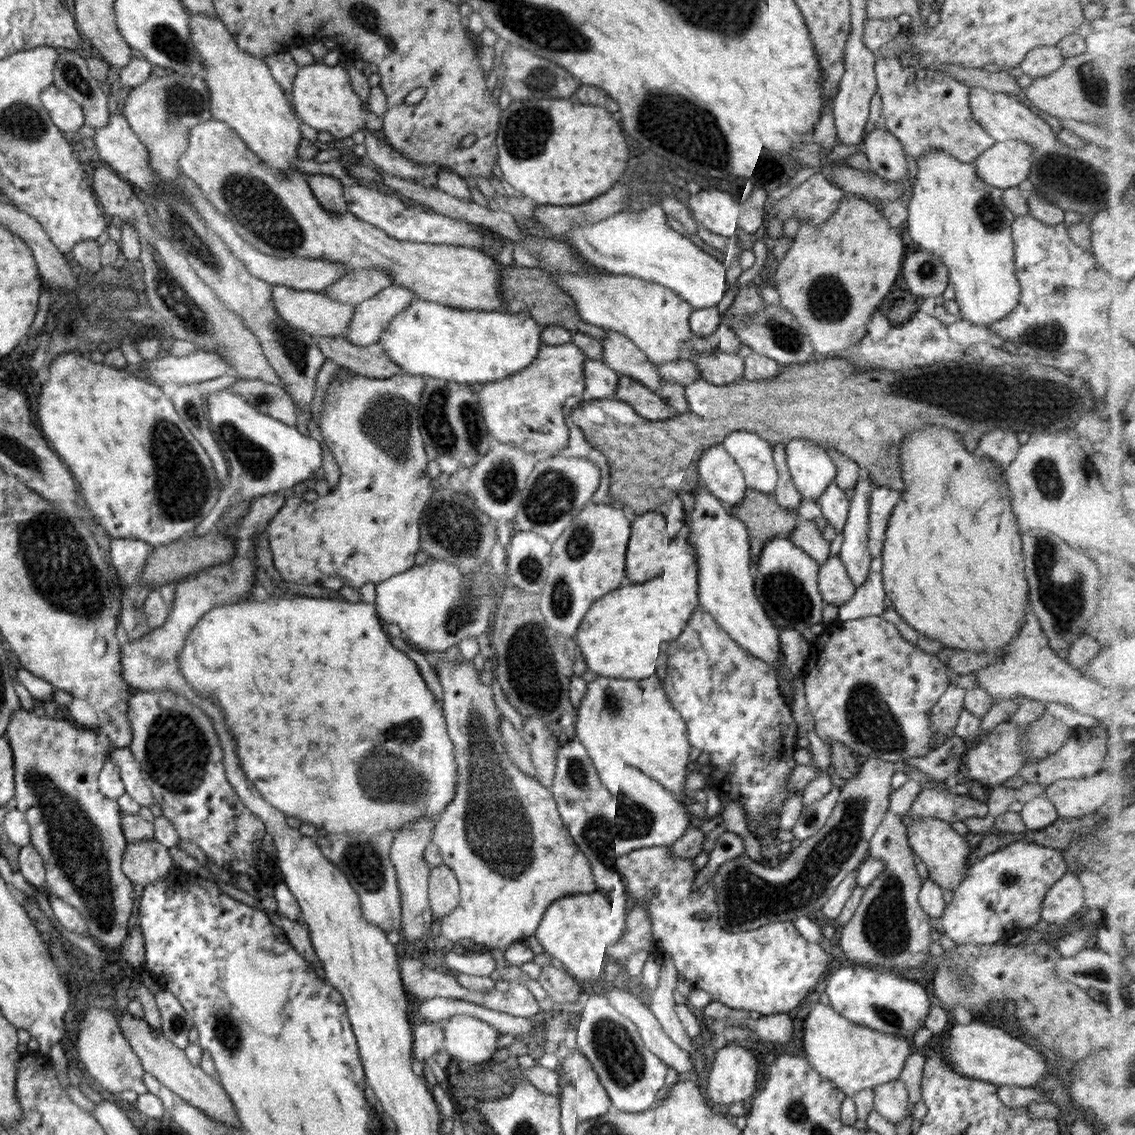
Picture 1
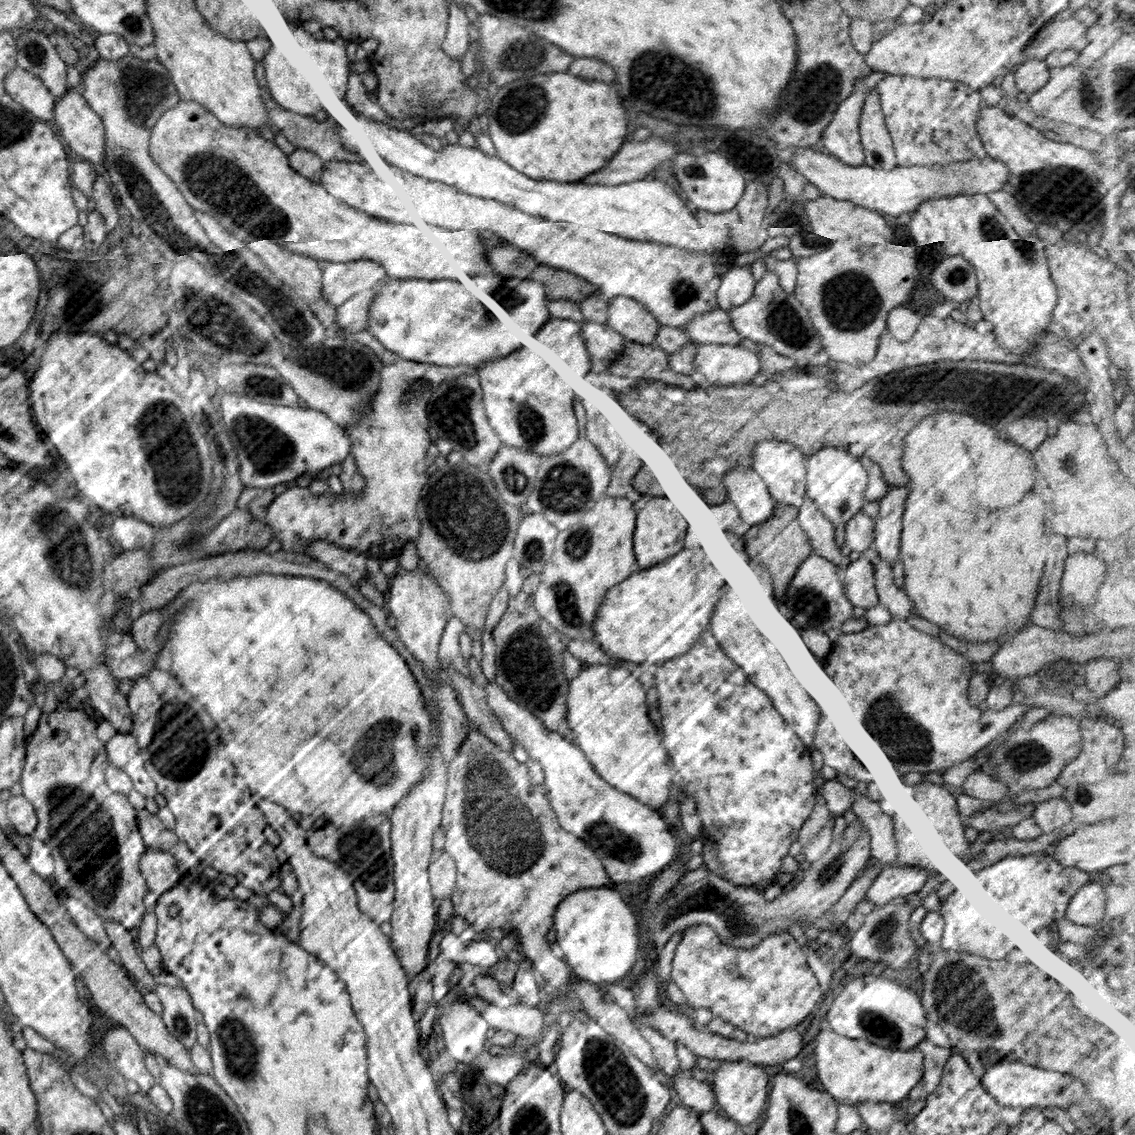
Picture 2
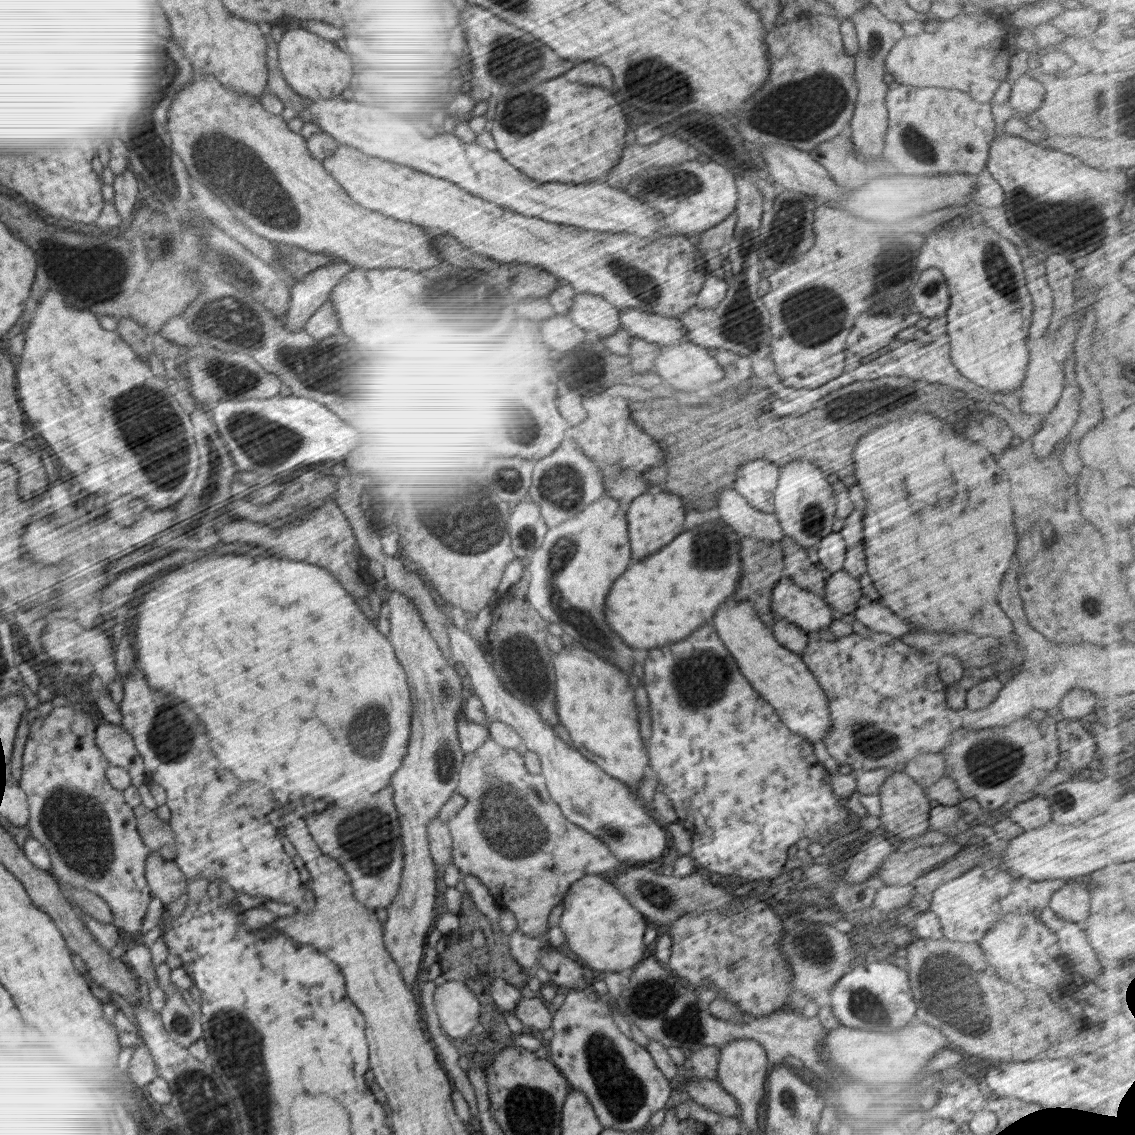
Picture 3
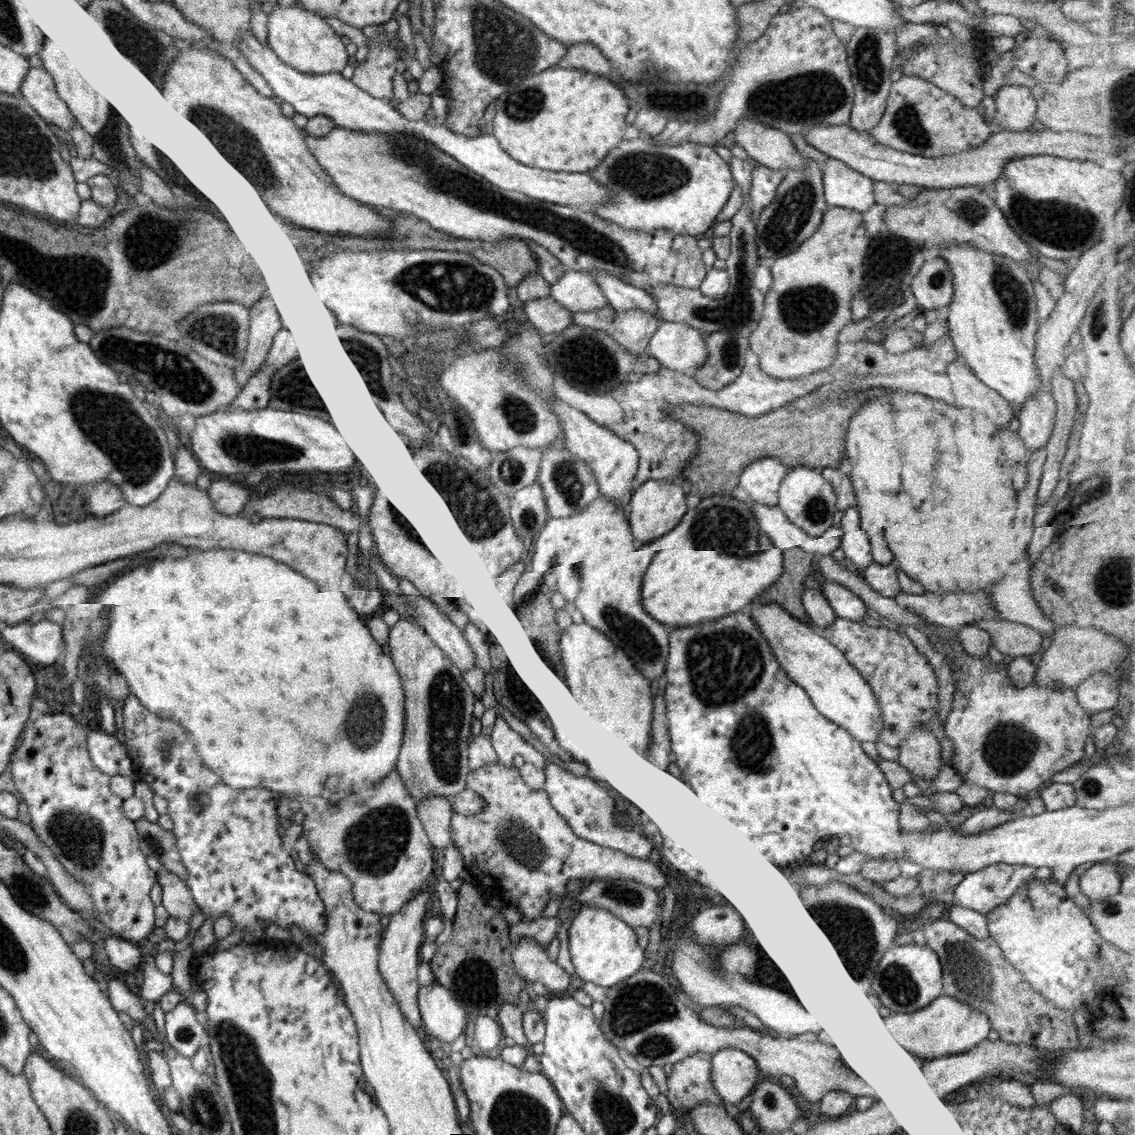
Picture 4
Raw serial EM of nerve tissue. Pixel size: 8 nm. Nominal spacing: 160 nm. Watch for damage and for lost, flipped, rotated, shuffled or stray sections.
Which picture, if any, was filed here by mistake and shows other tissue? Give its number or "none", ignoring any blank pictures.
none

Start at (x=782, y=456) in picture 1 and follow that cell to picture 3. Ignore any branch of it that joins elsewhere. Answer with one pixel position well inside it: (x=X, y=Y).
(x=805, y=575)

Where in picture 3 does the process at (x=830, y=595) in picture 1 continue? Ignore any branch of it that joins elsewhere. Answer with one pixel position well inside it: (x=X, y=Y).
(x=843, y=594)

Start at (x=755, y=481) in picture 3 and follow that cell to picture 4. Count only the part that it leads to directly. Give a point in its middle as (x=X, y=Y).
(x=762, y=480)

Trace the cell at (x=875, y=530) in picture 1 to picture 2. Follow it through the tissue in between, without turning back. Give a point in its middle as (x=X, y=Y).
(x=888, y=524)

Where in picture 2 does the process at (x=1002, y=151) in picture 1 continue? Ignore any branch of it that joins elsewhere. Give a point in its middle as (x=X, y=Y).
(x=892, y=193)

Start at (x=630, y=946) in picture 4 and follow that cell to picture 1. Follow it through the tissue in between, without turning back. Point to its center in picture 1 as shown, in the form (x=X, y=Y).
(x=584, y=932)

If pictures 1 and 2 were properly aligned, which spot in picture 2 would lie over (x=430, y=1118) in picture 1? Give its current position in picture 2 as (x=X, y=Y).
(x=432, y=1113)

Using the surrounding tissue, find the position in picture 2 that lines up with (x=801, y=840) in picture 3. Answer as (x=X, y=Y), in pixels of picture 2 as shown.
(x=807, y=847)

